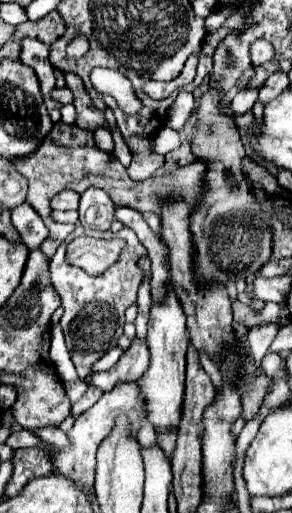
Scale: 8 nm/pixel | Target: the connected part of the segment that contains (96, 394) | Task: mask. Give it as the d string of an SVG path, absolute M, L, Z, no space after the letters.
M89 384L87 386L87 392L85 392L85 396L77 402L77 404L73 404L73 408L71 408L71 414L73 416L79 416L81 412L85 412L85 410L89 410L99 398L103 396L103 392L99 392L99 388L95 388L93 384Z

